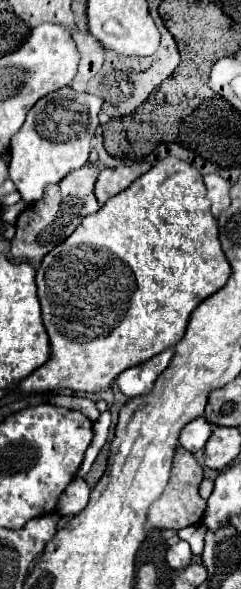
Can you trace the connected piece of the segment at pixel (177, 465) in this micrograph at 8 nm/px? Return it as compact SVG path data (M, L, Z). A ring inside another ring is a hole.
M176 448L168 486L164 488L162 496L150 506L146 522L154 528L160 528L160 530L166 530L166 528L180 530L180 528L186 528L192 524L200 524L202 516L204 516L204 508L206 508L206 500L202 500L198 496L198 486L200 486L202 478L204 478L202 468L196 462L196 458L192 456L192 452L184 452L184 448Z

